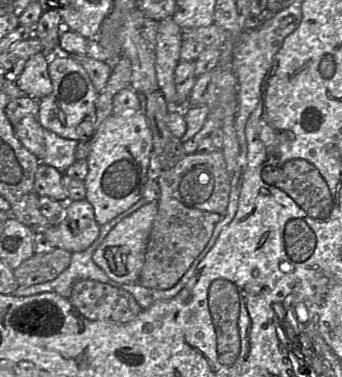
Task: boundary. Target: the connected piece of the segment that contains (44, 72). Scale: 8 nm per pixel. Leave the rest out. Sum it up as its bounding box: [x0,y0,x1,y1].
[16,52,54,99]

